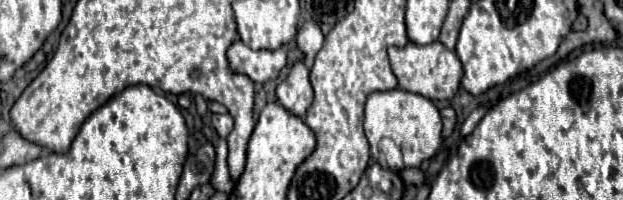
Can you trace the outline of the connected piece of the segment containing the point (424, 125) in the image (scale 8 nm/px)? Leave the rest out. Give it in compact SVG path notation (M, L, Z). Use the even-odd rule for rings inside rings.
M395 88L389 92L371 92L365 104L365 136L371 144L371 156L375 160L379 160L381 156L377 150L377 144L381 138L387 136L401 148L405 166L417 168L421 166L421 162L433 158L443 142L441 116L439 116L437 106L421 94L411 94L401 88Z

